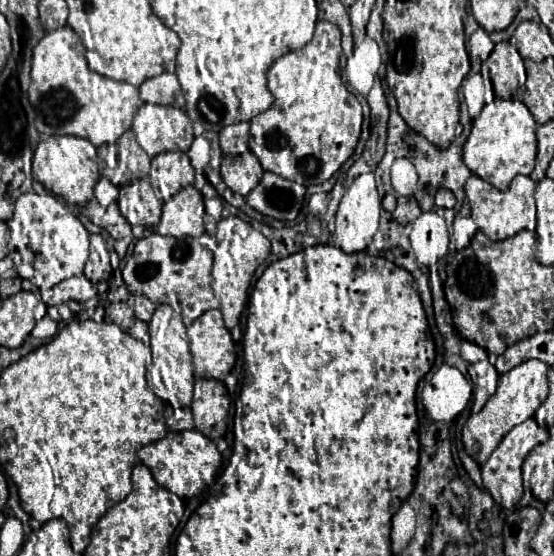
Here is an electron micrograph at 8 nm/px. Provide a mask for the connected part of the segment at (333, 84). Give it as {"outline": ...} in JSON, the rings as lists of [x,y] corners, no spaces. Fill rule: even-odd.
{"outline":[[[319,20],[315,26],[315,36],[307,46],[281,56],[269,68],[267,86],[269,86],[269,92],[275,96],[275,102],[267,112],[257,114],[251,120],[251,138],[249,138],[249,148],[259,158],[263,170],[275,172],[287,180],[293,180],[305,186],[321,184],[329,180],[339,170],[339,166],[353,154],[361,134],[363,116],[361,116],[361,104],[349,92],[347,84],[341,78],[339,56],[341,56],[339,28],[331,22]]]}

